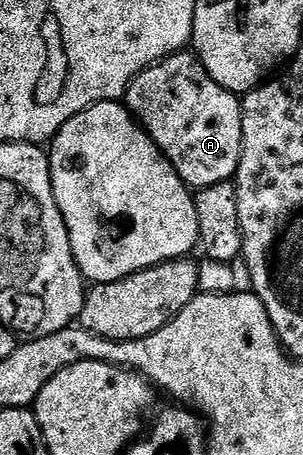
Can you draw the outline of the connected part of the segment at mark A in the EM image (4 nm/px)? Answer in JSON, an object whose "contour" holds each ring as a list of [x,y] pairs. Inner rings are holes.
{"contour":[[[181,51],[172,53],[169,57],[163,57],[154,65],[149,65],[146,71],[142,71],[130,83],[126,94],[126,104],[128,110],[131,111],[133,117],[143,125],[144,129],[152,136],[152,141],[156,144],[164,156],[168,158],[169,163],[174,167],[174,171],[178,171],[178,175],[188,186],[189,190],[199,191],[202,189],[209,189],[215,185],[227,185],[233,180],[240,166],[240,156],[242,155],[242,111],[240,106],[242,104],[241,98],[237,94],[231,93],[226,87],[222,87],[218,83],[214,83],[214,79],[210,75],[210,71],[206,71],[206,67],[201,63],[200,58],[192,51]]]}

